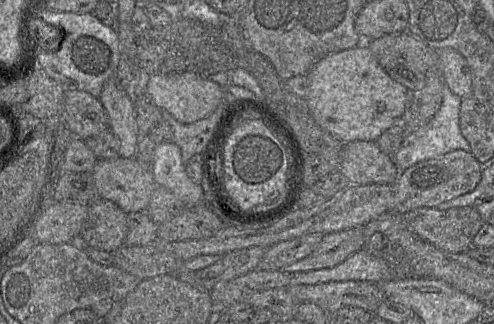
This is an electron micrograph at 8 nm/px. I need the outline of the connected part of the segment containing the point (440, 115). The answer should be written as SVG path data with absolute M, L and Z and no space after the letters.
M443 84L442 104L432 119L422 129L412 135L407 135L402 146L392 156L399 171L424 160L439 158L453 150L470 152L470 145L460 130L460 107L462 98L454 94L450 88Z

